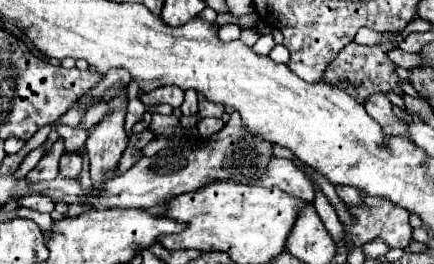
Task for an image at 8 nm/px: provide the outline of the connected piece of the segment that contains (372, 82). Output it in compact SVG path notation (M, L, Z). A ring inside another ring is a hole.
M350 42L328 64L328 68L324 72L324 82L342 86L350 96L358 98L358 102L364 102L374 90L382 90L382 92L394 90L394 92L402 94L400 78L394 74L394 64L386 58L386 50L390 50L390 46L394 46L394 44L386 42L386 44L374 44L374 46L360 46L356 42Z

